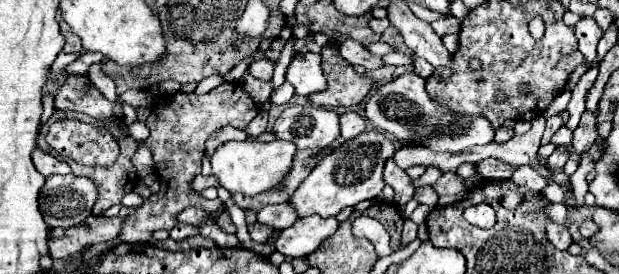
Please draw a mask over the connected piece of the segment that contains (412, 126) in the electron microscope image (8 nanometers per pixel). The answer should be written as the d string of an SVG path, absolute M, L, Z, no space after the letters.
M410 71L386 85L380 85L366 103L366 117L376 129L392 133L400 143L424 143L434 151L460 153L472 145L486 145L492 141L494 129L488 119L480 115L476 119L468 119L468 123L464 123L464 119L452 119L448 111L440 111L440 107L428 99L424 83L426 81L420 75Z

